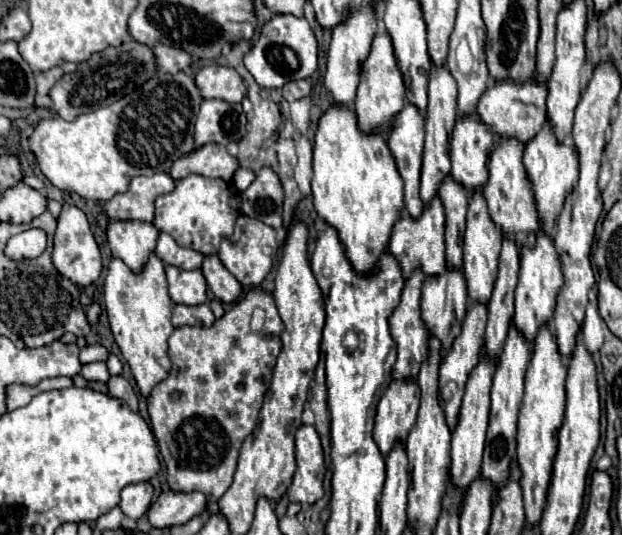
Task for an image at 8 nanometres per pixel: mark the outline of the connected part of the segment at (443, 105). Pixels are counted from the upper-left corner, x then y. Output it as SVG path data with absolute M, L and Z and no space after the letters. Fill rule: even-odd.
M432 64L430 80L428 80L428 110L426 110L426 138L424 138L424 158L422 158L422 186L420 186L420 198L424 204L432 196L436 196L442 178L450 172L450 132L456 122L456 80L452 80L452 74L446 70L446 66Z

